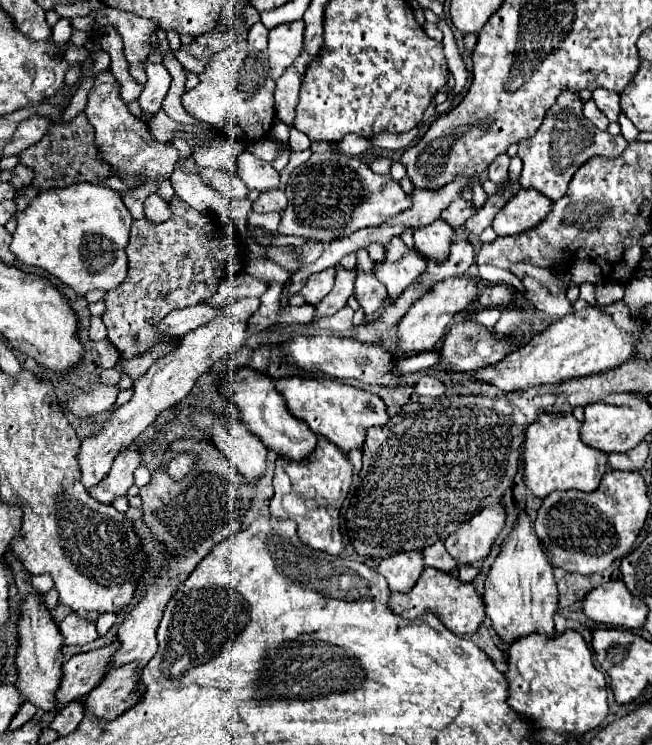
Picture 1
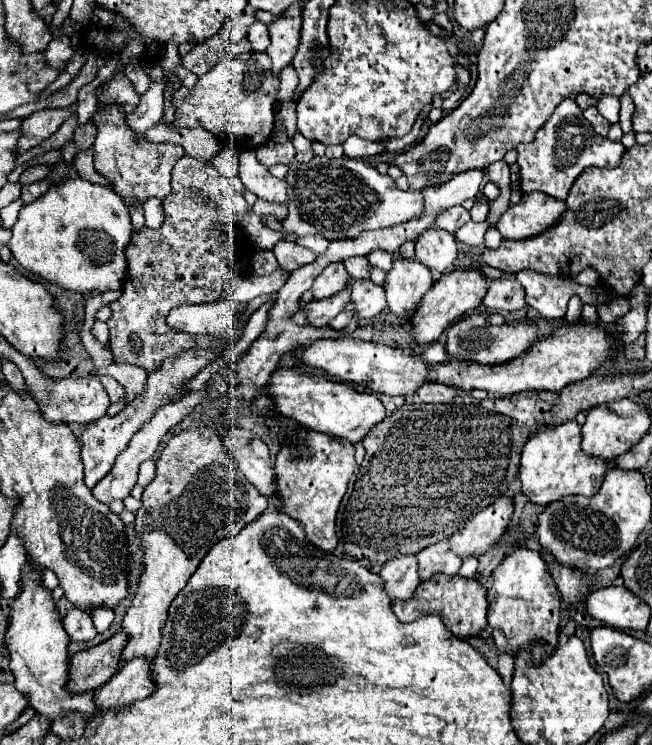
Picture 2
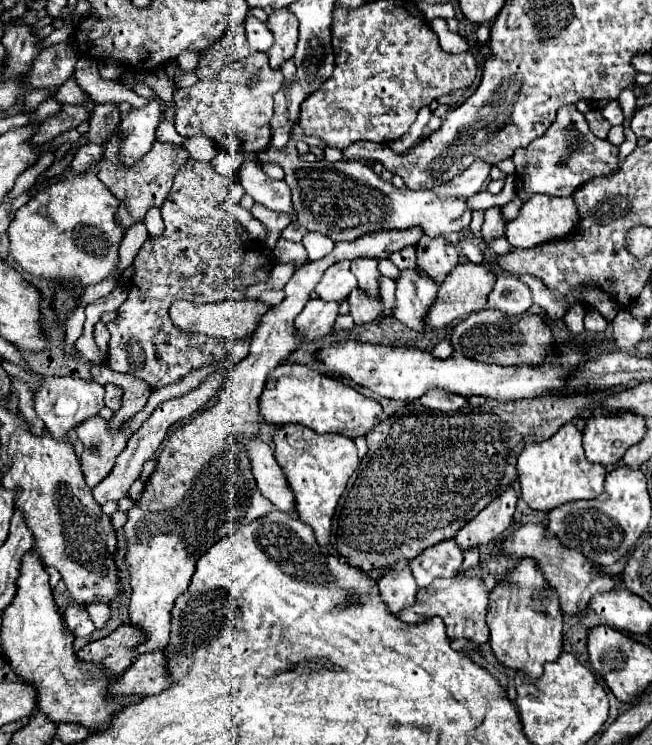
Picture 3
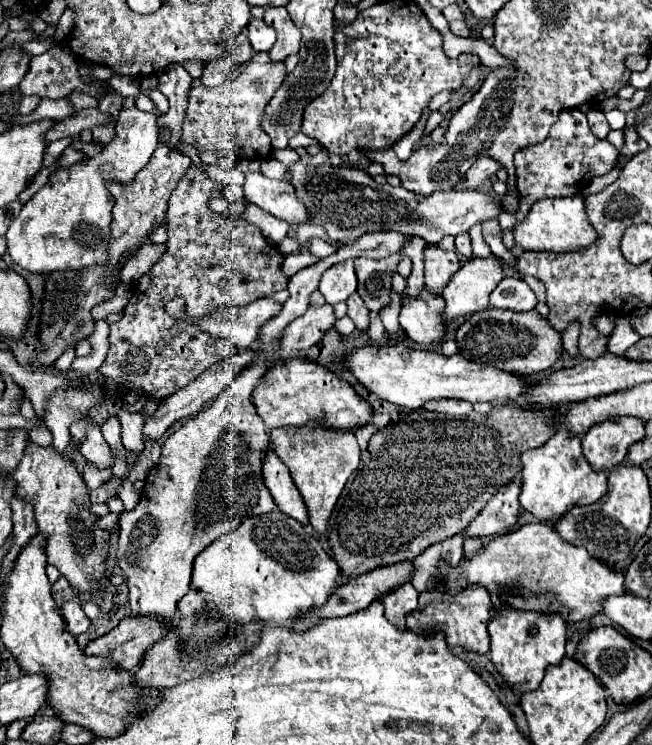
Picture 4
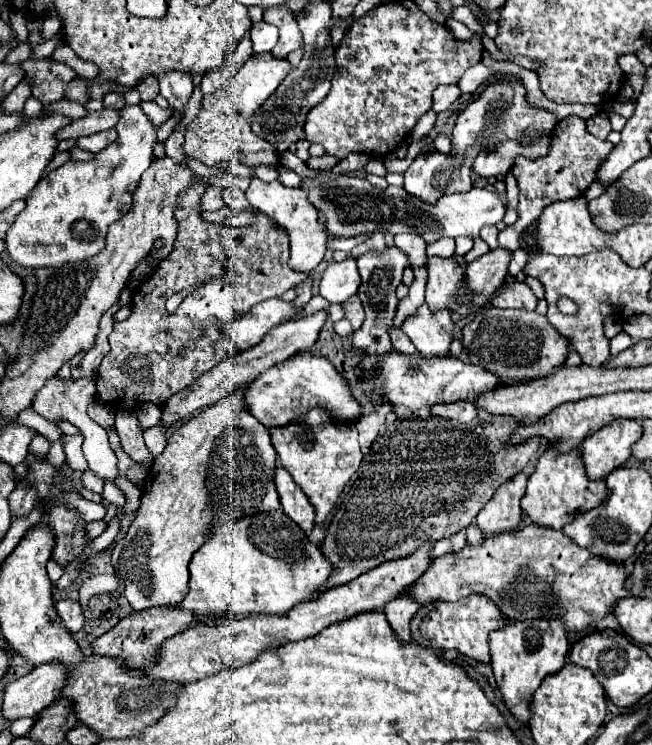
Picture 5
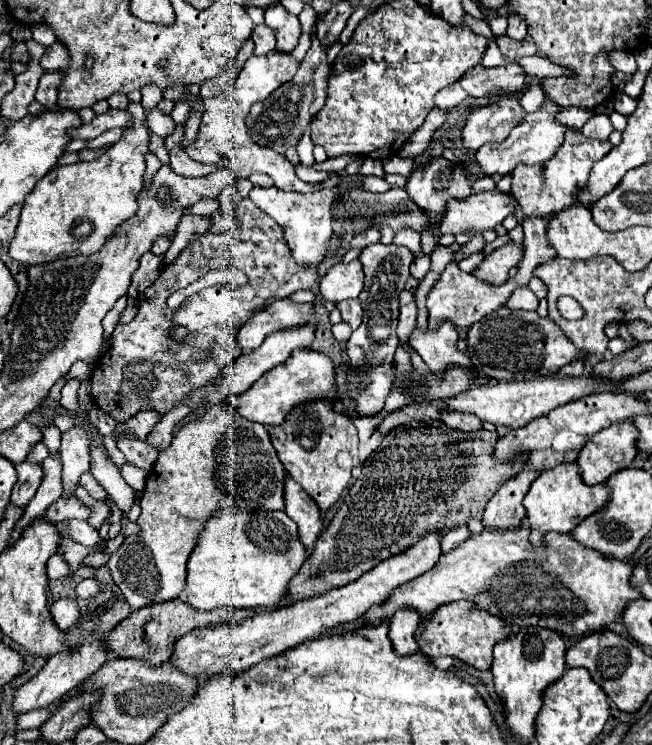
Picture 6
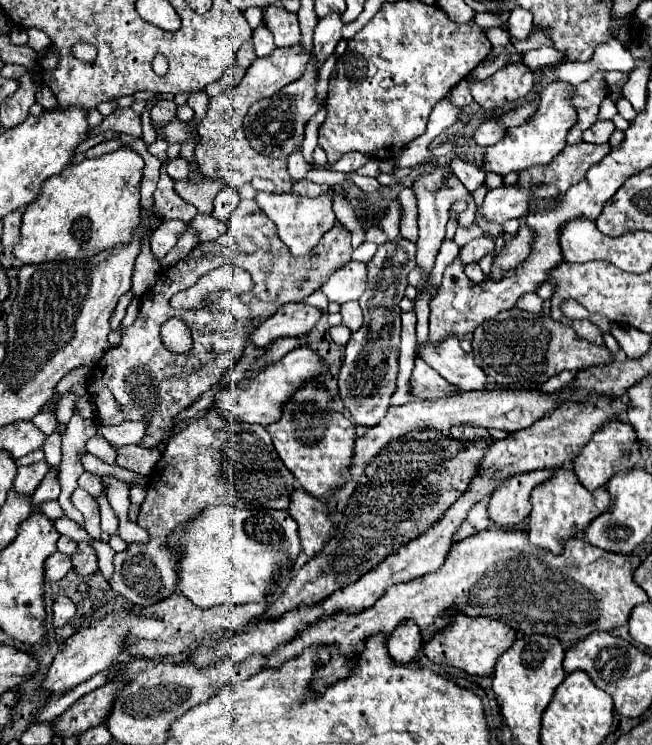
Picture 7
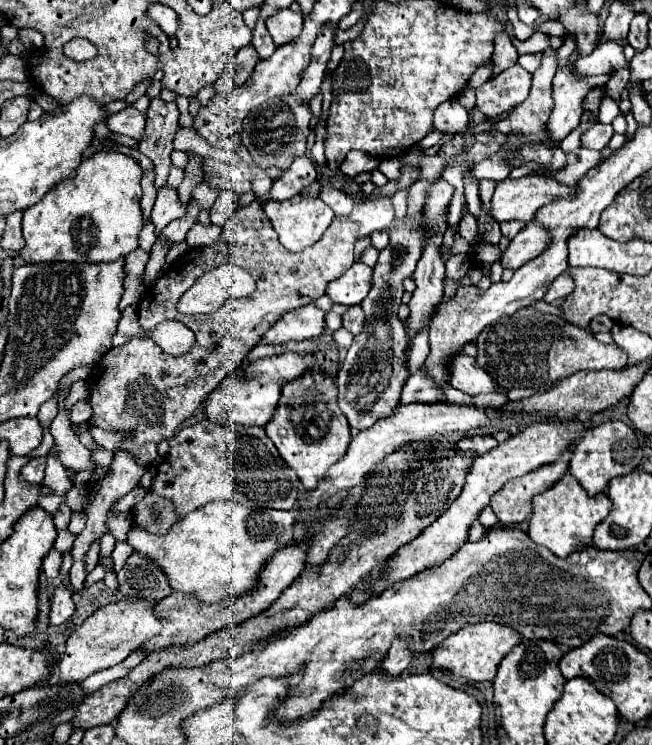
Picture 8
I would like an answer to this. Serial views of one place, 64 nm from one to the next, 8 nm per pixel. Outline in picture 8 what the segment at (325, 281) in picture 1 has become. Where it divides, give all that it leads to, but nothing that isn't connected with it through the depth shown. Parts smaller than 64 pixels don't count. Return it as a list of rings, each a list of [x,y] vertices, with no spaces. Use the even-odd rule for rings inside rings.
[[[354,262],[344,272],[344,276],[340,276],[328,284],[326,296],[330,296],[332,302],[346,304],[346,306],[360,304],[366,298],[370,284],[372,284],[372,268],[362,262]]]

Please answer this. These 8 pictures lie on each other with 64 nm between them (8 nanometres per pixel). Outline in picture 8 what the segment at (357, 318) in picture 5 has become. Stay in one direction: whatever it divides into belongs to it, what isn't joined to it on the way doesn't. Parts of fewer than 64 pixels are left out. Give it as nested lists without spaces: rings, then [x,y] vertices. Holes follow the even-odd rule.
[[[358,304],[350,306],[346,310],[346,314],[342,316],[342,326],[346,330],[350,330],[352,334],[358,334],[358,332],[364,330],[364,312],[362,312],[362,308]]]

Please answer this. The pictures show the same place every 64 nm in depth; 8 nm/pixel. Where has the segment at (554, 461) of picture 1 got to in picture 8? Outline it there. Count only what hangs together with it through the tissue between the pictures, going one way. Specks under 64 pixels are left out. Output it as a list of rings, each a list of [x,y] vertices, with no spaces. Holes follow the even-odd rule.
[[[564,474],[554,486],[536,494],[532,500],[532,506],[534,506],[534,510],[532,510],[532,516],[528,522],[530,524],[528,536],[538,546],[544,546],[552,554],[566,558],[576,548],[592,544],[592,530],[598,522],[602,522],[608,516],[612,502],[604,492],[600,492],[596,496],[588,496],[586,490],[580,486],[580,482],[576,482],[576,478],[572,478],[572,474]]]

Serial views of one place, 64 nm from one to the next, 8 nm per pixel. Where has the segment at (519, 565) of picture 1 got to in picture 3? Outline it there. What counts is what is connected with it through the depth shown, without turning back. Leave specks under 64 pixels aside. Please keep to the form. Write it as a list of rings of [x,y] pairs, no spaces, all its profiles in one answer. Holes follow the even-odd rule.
[[[520,558],[490,592],[488,604],[490,648],[496,658],[514,670],[522,670],[532,678],[542,674],[542,664],[552,662],[562,652],[562,610],[558,594],[548,588],[546,578],[534,558]]]

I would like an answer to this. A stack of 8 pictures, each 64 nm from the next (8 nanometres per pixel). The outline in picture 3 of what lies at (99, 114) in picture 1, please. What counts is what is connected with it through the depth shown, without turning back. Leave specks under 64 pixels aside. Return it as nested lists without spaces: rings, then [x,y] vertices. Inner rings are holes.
[[[116,128],[112,138],[108,138],[108,142],[102,144],[104,154],[102,154],[102,160],[98,162],[98,178],[120,200],[118,218],[124,228],[130,228],[134,222],[144,220],[144,214],[150,206],[162,206],[164,198],[168,196],[168,192],[172,188],[172,178],[174,178],[176,170],[188,160],[188,152],[176,144],[154,142],[152,150],[148,154],[144,154],[144,158],[140,158],[140,162],[136,162],[132,166],[124,166],[120,160],[122,140],[124,140],[124,136],[120,134],[120,128]]]

